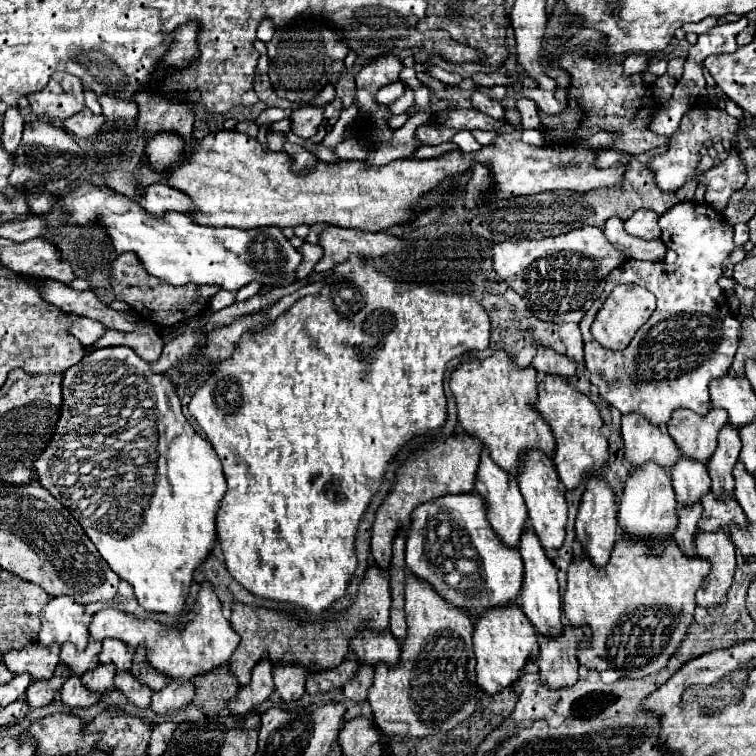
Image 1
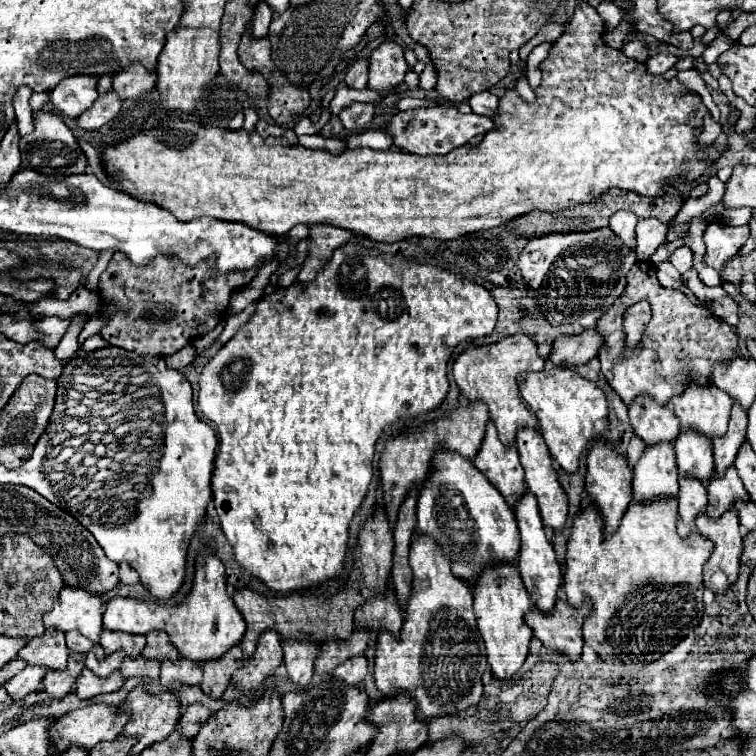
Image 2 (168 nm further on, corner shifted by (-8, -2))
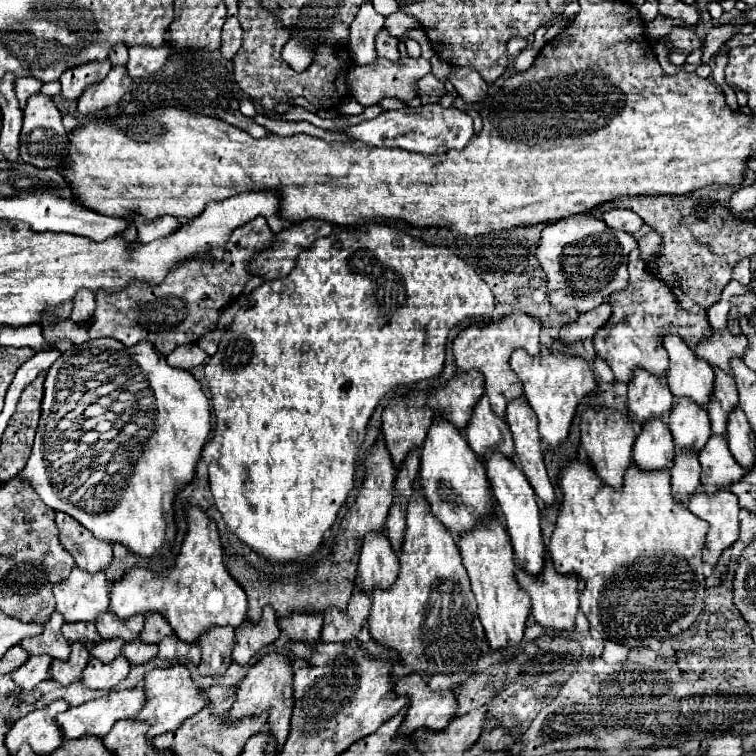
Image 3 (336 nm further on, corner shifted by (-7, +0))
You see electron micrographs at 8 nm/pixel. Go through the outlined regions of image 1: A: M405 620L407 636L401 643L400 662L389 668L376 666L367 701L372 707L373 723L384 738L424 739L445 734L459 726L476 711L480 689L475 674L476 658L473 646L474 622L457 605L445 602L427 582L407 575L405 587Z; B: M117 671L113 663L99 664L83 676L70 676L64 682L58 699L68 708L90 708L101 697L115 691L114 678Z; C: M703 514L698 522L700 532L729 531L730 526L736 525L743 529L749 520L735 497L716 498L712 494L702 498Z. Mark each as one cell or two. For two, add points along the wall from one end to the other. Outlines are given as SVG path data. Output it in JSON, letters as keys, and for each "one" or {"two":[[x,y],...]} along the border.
{"A":"one","B":{"two":[[81,677],[80,681],[91,692],[97,692],[101,696]]},"C":"one"}

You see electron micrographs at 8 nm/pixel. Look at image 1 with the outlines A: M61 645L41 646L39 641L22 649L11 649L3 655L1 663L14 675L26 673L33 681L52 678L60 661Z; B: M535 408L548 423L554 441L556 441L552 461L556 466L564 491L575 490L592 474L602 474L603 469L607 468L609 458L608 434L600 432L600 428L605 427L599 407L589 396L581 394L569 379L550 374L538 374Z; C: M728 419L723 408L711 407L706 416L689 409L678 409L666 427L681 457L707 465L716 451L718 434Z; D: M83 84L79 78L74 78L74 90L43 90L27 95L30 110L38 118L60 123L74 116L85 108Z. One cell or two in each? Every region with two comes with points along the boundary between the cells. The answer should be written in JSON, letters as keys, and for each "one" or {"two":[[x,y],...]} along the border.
{"A":"one","B":"one","C":"one","D":"one"}

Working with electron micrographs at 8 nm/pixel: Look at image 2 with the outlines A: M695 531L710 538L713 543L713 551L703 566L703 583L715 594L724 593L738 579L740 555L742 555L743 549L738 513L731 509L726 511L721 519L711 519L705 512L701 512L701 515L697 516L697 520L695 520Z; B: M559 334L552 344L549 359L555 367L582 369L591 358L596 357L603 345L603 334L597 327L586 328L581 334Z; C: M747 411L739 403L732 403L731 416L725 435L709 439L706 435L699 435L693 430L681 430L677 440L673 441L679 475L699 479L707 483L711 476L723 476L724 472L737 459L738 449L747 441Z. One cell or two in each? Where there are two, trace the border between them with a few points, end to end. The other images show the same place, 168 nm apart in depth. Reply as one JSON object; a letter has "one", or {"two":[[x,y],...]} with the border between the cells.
{"A":"one","B":"one","C":{"two":[[711,439],[713,470],[715,472]]}}

